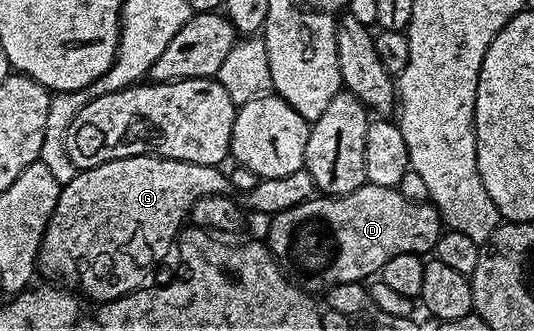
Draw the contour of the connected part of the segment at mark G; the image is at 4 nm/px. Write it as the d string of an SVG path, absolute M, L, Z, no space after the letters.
M151 155L118 159L77 172L70 183L62 186L58 203L48 220L40 244L39 268L57 277L52 278L57 282L93 297L96 303L116 301L128 293L135 293L147 282L144 280L148 272L167 255L180 224L189 216L193 201L210 195L208 189L224 189L227 175L223 168L214 165L199 165Z

